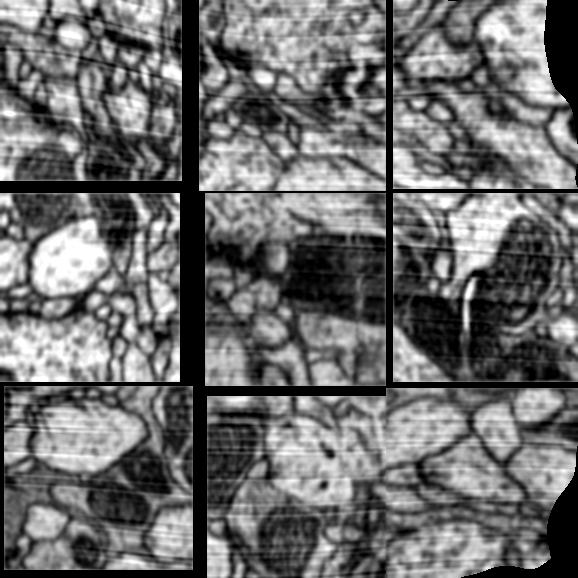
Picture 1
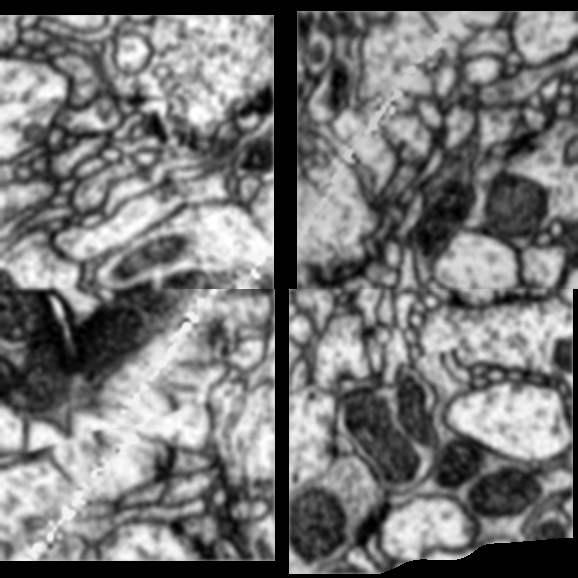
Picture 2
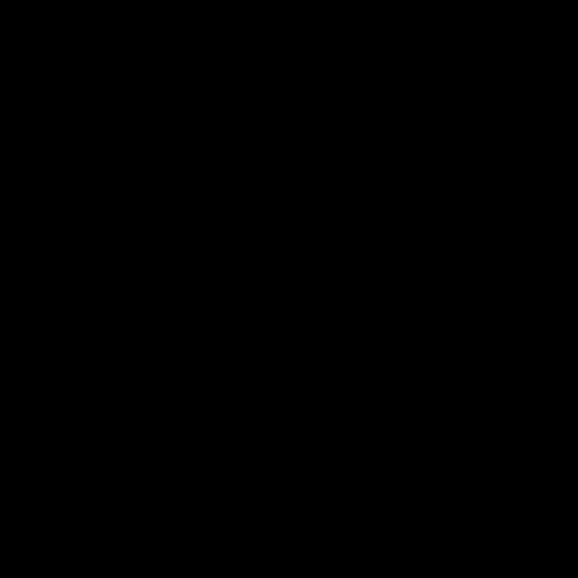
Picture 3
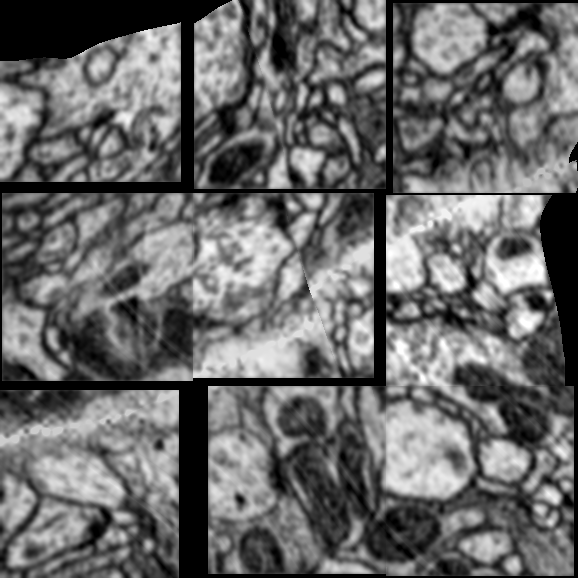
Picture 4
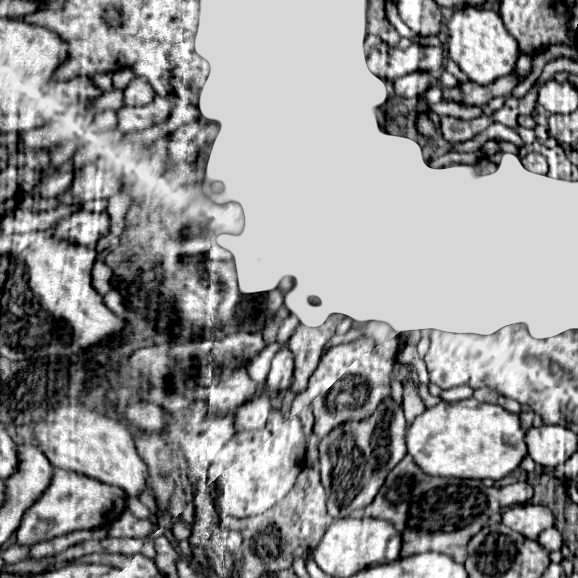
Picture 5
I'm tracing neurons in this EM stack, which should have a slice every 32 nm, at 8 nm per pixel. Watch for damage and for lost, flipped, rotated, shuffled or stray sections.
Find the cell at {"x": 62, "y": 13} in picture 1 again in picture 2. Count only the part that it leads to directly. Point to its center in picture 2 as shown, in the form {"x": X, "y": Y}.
{"x": 497, "y": 42}

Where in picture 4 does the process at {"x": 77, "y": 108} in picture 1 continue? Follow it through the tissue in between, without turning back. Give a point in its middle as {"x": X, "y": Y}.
{"x": 414, "y": 133}

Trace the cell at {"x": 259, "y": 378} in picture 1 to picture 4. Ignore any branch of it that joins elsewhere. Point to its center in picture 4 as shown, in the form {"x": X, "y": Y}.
{"x": 251, "y": 421}

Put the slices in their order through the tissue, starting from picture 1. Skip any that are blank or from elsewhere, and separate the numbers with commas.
1, 2, 4, 5

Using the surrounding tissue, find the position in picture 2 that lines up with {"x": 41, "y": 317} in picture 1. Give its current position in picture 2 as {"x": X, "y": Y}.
{"x": 497, "y": 302}

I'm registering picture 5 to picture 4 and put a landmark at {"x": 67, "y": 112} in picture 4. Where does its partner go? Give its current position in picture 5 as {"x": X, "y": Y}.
{"x": 80, "y": 55}

